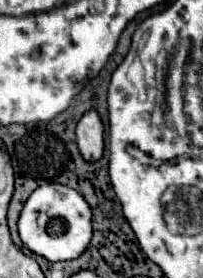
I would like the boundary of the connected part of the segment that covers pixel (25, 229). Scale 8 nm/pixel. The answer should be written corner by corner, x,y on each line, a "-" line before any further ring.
63,184
39,186
23,204
23,210
19,214
19,236
33,254
39,254
49,262
79,258
93,236
91,208
85,202
85,198
69,186

